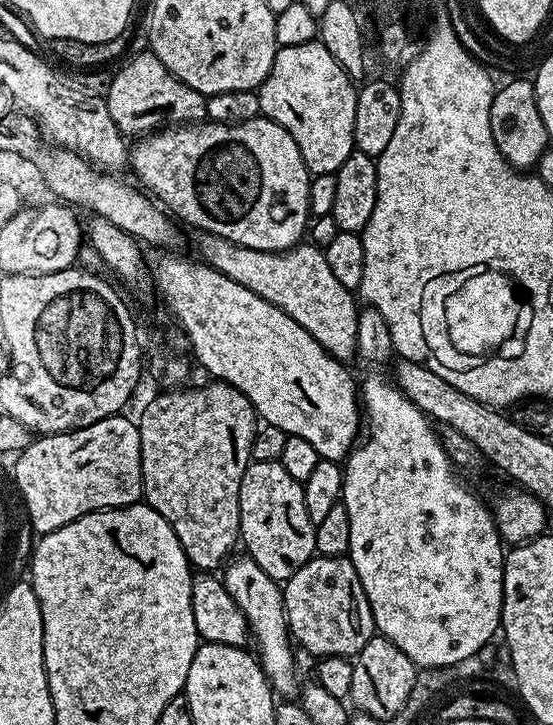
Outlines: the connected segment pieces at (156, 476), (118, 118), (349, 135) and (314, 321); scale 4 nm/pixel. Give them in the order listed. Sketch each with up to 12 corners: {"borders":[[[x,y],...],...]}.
{"borders":[[[223,382],[138,416],[143,499],[196,570],[240,540],[258,427]],[[151,50],[115,69],[121,133],[203,121],[206,98]],[[319,39],[277,47],[260,111],[312,176],[354,142],[357,85]],[[209,232],[203,263],[286,310],[335,360],[357,297],[323,251],[263,252]]]}

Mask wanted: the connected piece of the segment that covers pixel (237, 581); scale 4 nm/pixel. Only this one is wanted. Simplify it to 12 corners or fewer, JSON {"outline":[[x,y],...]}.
{"outline":[[229,559],[242,610],[273,689],[298,684],[281,585],[252,559]]}

